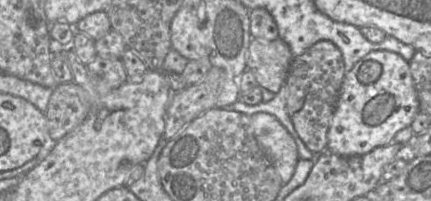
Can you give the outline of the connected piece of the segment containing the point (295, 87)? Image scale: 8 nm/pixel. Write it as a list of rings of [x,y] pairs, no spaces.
[[[319,40],[290,64],[285,83],[288,87],[287,112],[307,148],[320,153],[327,147],[327,132],[339,99],[345,67],[339,48],[328,40]]]

